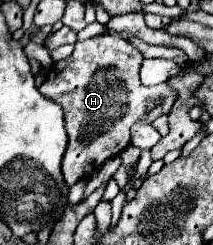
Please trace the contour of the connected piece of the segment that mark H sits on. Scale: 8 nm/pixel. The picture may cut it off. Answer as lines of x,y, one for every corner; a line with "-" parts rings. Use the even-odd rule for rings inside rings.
94,36
86,42
76,42
72,56
60,60
48,72
40,92
58,102
64,110
66,130
68,130
68,148
62,158
62,176
68,186
76,184
84,176
92,174
106,160
118,156
130,144
130,128
138,120
156,120
170,112
172,104
178,98
178,92
168,84
158,84
144,88
140,82
140,62
144,56
120,36
-
162,94
166,104
146,112
146,98

